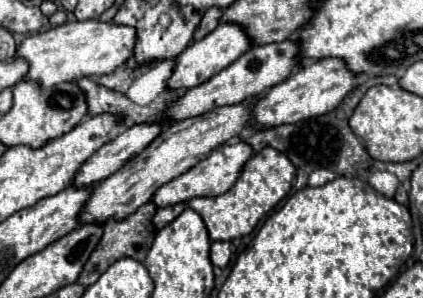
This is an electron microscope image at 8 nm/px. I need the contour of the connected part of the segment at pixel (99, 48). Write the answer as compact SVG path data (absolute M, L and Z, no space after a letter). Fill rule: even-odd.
M98 20L70 22L26 36L16 50L16 58L24 58L30 64L28 74L22 80L36 82L46 90L54 84L80 80L84 76L102 76L114 72L118 66L130 60L134 42L136 30L130 26L116 26L112 22L104 24Z

